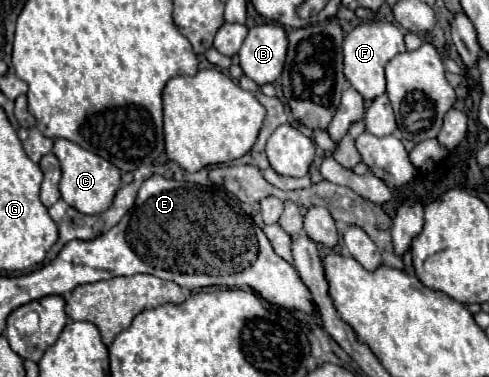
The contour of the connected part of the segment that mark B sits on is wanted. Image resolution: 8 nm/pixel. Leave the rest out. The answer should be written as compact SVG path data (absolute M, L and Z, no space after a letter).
M262 24L250 28L238 56L240 66L256 84L270 84L280 78L286 60L286 32L276 24Z

